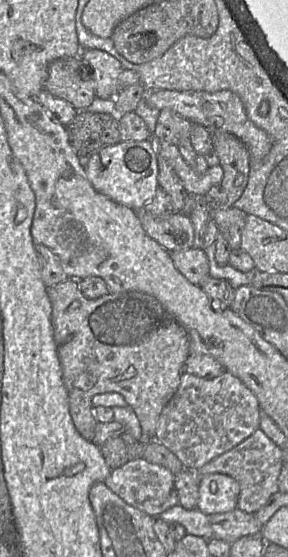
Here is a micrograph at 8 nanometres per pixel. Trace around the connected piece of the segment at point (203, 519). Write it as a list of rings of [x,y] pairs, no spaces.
[[[177,504],[159,516],[167,524],[178,523],[183,526],[186,534],[196,535],[208,540],[212,537],[209,516],[198,508],[185,509]]]

